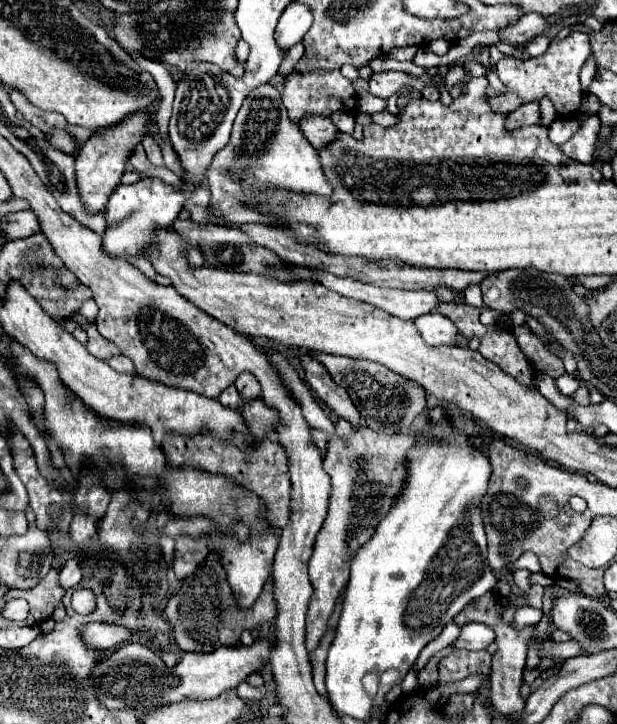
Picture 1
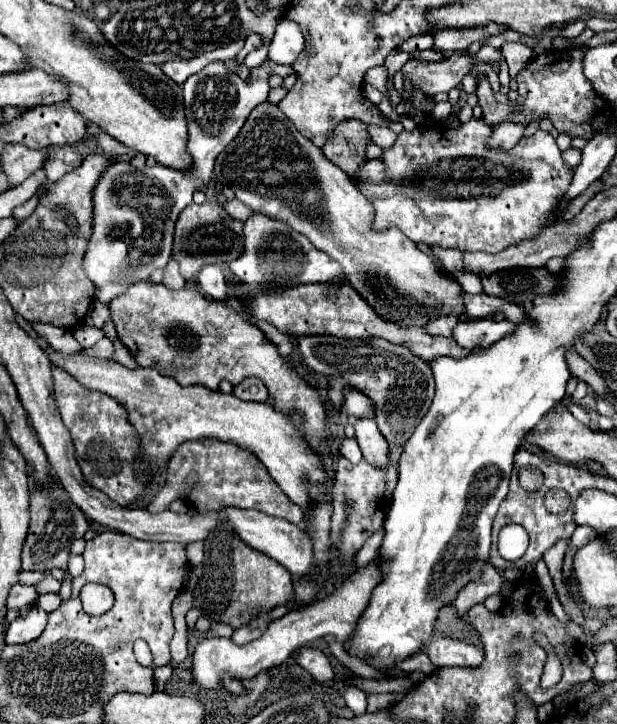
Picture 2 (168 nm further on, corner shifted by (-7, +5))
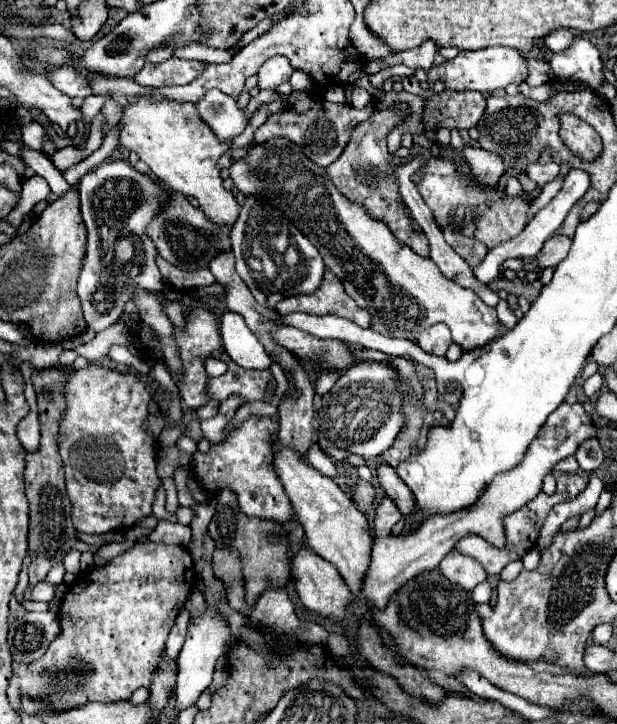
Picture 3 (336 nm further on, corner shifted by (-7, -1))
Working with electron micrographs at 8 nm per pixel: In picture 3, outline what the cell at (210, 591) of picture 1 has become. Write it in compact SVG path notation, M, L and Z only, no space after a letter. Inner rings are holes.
M224 488L218 494L216 514L208 526L208 532L212 540L220 548L234 548L240 552L242 566L244 566L244 578L246 578L246 602L252 606L256 604L262 590L270 588L272 582L280 584L280 588L286 586L290 578L290 564L288 564L288 528L276 520L264 520L246 516L240 506L238 498L230 488ZM268 536L278 536L278 542L268 542Z

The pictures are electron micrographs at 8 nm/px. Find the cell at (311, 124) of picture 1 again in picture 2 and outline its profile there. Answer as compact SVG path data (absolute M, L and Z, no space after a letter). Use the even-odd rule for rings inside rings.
M342 120L336 124L322 152L330 162L352 176L356 174L356 166L360 166L360 162L364 162L366 158L366 140L368 132L362 122Z

